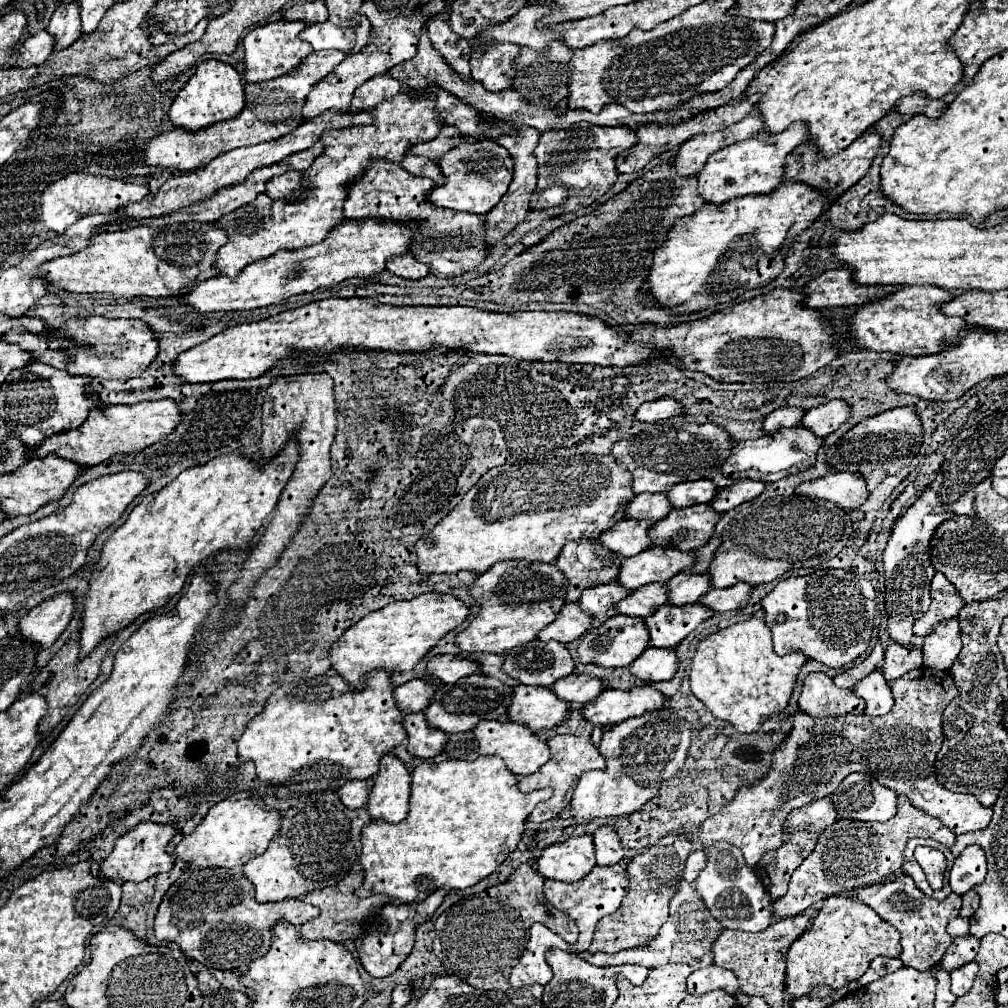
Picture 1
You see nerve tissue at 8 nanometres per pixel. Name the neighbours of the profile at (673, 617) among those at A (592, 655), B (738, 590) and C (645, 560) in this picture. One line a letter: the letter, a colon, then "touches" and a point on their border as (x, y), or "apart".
A: touches (647, 631)
B: touches (706, 606)
C: apart

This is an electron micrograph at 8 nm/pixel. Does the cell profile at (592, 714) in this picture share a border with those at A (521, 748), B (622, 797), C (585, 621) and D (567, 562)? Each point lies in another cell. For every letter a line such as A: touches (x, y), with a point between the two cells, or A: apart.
A: apart
B: touches (638, 716)
C: apart
D: apart

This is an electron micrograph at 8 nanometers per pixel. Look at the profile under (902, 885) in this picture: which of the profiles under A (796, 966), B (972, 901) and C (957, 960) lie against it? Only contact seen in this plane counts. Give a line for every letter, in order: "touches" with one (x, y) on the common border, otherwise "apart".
A: touches (885, 922)
B: touches (961, 905)
C: touches (944, 952)

